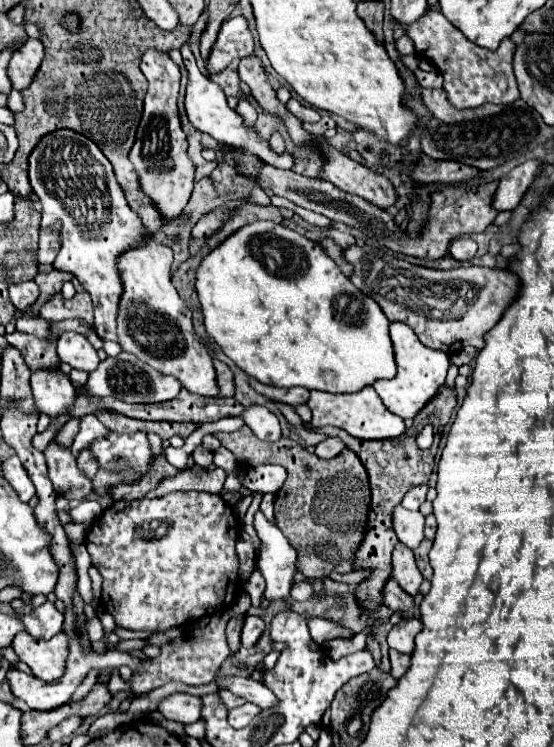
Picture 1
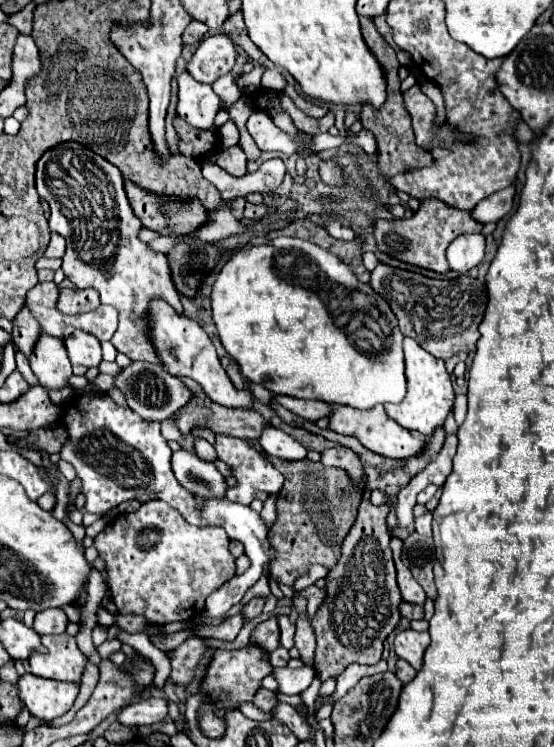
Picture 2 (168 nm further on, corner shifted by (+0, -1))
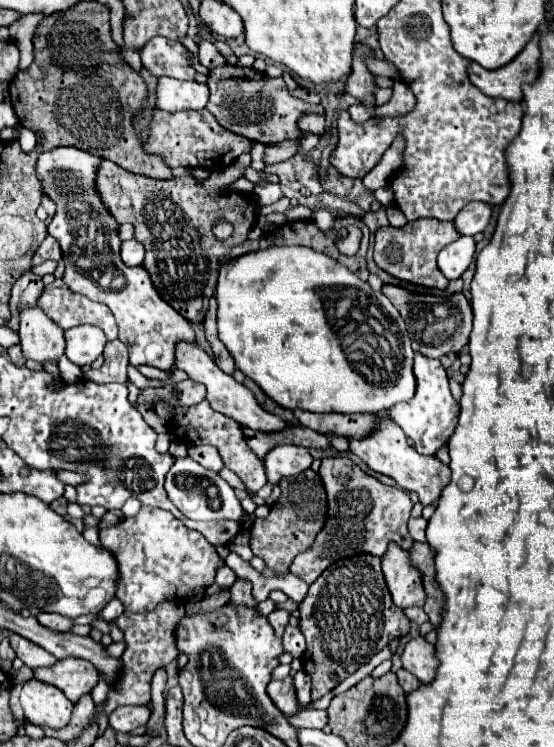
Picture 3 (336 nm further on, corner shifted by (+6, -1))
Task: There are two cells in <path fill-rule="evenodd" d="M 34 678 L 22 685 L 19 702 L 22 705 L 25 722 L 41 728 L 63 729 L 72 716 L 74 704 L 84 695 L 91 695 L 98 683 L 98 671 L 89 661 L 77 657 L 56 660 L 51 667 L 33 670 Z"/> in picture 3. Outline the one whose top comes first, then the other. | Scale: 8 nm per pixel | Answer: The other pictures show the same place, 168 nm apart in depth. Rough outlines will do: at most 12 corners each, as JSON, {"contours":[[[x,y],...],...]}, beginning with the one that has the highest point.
{"contours":[[[77,657],[33,670],[73,704],[91,695],[98,671]],[[33,678],[22,685],[25,722],[63,729],[74,704]]]}

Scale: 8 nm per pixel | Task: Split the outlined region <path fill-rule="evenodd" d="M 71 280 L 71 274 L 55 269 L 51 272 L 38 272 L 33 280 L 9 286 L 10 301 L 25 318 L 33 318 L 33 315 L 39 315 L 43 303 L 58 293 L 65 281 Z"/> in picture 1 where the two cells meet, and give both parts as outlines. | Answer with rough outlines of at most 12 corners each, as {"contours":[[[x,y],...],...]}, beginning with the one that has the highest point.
{"contours":[[[54,269],[38,272],[33,280],[40,297],[25,318],[39,315],[47,299],[58,293],[65,281],[73,276]],[[34,280],[9,286],[10,301],[20,313],[40,297]]]}

